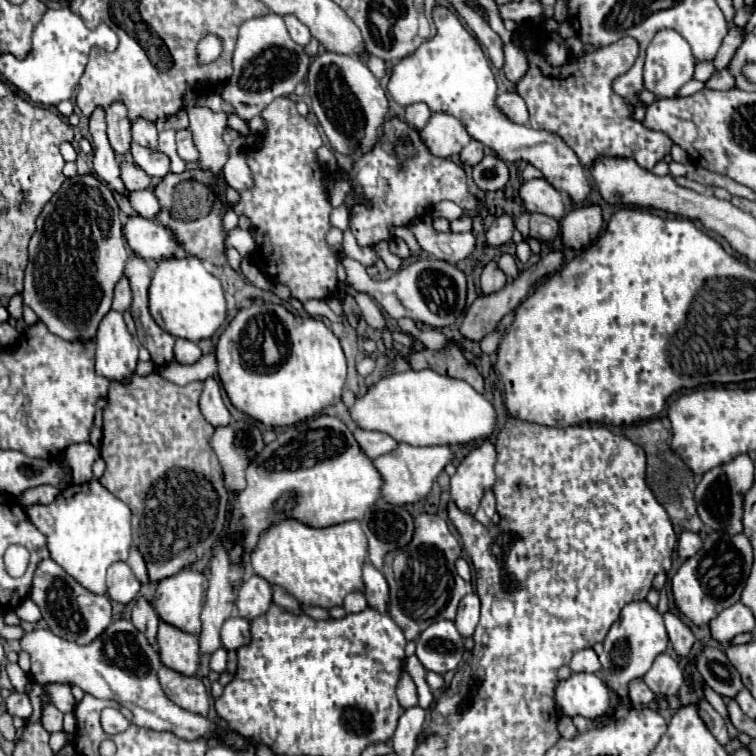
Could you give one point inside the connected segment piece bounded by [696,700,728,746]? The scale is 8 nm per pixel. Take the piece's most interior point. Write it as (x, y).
(716, 724)

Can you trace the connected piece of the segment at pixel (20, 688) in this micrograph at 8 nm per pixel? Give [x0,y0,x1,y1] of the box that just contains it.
[6,662,28,693]

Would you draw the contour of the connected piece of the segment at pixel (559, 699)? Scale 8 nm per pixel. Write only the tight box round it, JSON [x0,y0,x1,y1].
[556,674,610,718]

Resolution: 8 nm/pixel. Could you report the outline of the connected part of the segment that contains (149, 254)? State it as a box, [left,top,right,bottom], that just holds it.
[124,216,180,264]

